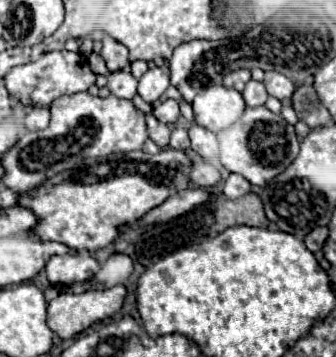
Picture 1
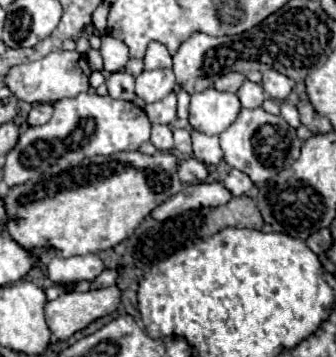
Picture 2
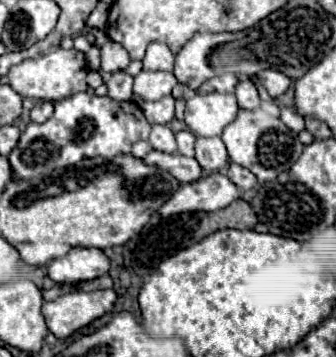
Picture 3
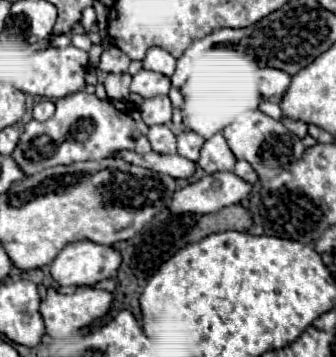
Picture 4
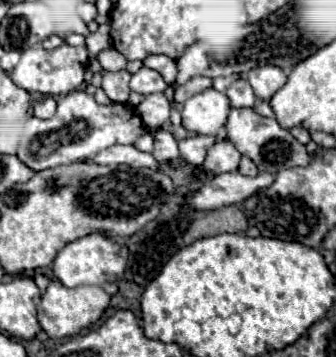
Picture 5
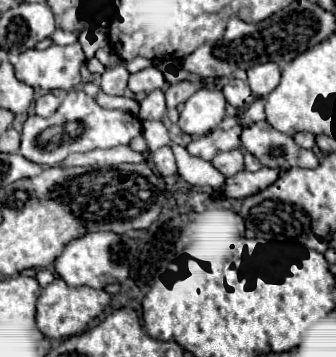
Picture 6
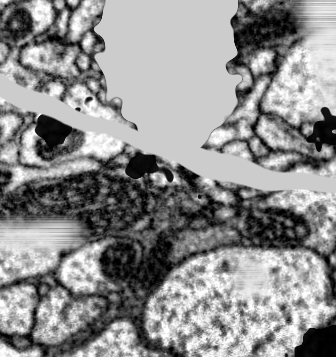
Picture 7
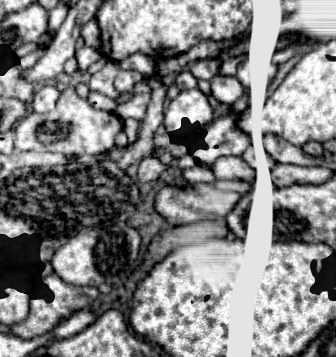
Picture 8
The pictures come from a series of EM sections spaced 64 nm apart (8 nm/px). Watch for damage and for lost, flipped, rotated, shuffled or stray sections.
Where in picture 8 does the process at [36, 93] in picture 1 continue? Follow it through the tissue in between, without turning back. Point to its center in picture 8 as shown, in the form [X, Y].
[28, 62]

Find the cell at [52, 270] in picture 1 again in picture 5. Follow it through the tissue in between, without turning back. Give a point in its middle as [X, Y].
[94, 260]

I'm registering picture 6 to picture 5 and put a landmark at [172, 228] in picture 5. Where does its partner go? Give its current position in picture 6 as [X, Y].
[172, 228]

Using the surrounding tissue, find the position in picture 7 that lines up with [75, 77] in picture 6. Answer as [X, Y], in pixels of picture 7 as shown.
[76, 71]

